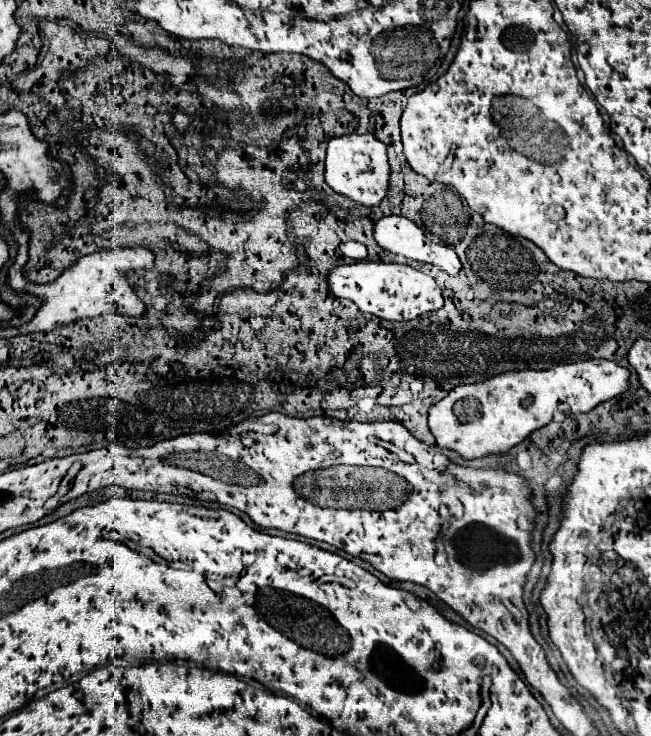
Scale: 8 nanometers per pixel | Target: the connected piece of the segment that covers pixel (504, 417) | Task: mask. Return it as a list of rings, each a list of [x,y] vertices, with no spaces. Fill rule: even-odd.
[[[583,360],[549,370],[503,372],[479,384],[455,386],[429,410],[429,428],[437,446],[451,448],[463,458],[507,452],[533,430],[551,422],[555,412],[589,412],[597,404],[629,390],[629,370],[613,360]]]

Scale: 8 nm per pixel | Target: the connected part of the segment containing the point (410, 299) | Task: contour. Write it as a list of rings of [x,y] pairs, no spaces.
[[[361,260],[349,266],[333,268],[327,280],[329,280],[329,290],[337,298],[347,298],[355,302],[361,312],[385,320],[413,320],[425,312],[443,306],[441,288],[437,286],[437,282],[431,276],[415,270],[413,266],[403,266],[395,262],[383,264],[383,262]]]

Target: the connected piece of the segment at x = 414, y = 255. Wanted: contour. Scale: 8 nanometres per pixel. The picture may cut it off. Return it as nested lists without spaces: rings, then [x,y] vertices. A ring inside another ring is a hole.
[[[385,216],[375,224],[375,240],[383,250],[401,254],[405,258],[435,264],[451,276],[461,270],[461,260],[455,250],[445,244],[431,242],[423,230],[403,216]]]

